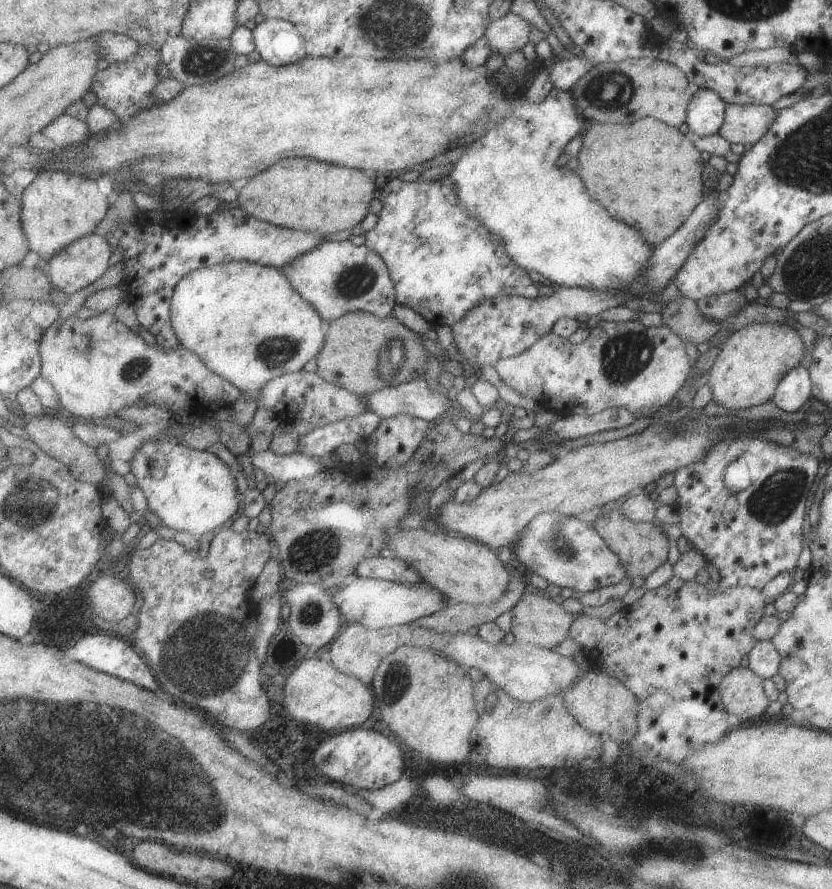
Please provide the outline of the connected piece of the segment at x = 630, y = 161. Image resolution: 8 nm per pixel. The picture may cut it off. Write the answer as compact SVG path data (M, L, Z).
M651 117L627 126L591 121L585 130L585 144L579 154L579 174L585 180L589 196L599 204L605 204L617 220L625 220L631 228L643 232L649 246L657 248L699 204L703 194L701 169L705 156L697 152L678 127L667 126Z

